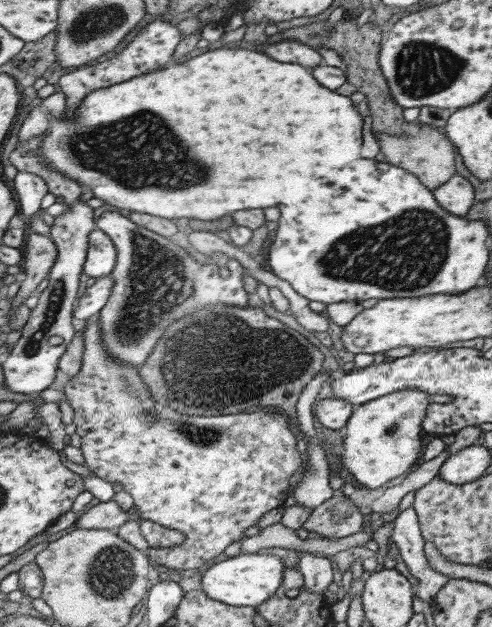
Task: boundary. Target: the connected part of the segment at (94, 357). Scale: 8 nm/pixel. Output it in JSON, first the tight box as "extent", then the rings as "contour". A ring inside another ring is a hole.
{"extent":[62,321,301,571],"contour":[[[83,321],[82,326],[82,340],[83,340],[83,354],[81,356],[81,363],[79,371],[70,377],[62,389],[69,407],[73,409],[72,423],[75,425],[75,433],[79,435],[81,440],[79,449],[84,459],[86,468],[94,473],[98,478],[104,479],[111,483],[119,483],[122,490],[133,499],[132,505],[135,505],[137,513],[141,519],[152,521],[161,527],[175,529],[184,535],[184,540],[173,546],[171,549],[151,549],[147,548],[145,555],[153,565],[159,565],[167,568],[168,571],[189,570],[199,568],[206,561],[217,557],[222,553],[225,547],[233,541],[241,541],[245,538],[245,529],[255,526],[262,515],[267,511],[275,509],[282,505],[284,499],[288,497],[289,477],[301,467],[301,455],[297,450],[295,437],[289,430],[289,423],[287,418],[283,417],[278,411],[255,410],[255,413],[233,413],[233,415],[219,415],[219,417],[191,417],[191,415],[179,415],[173,411],[173,407],[164,405],[162,409],[157,407],[155,401],[151,401],[151,395],[143,383],[143,379],[139,377],[137,368],[124,364],[119,360],[114,360],[109,354],[105,353],[103,343],[100,340],[100,325],[96,321]]]}

